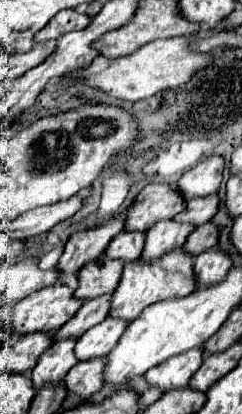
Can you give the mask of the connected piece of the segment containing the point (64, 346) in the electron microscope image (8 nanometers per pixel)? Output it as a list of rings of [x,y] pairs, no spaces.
[[[75,340],[55,342],[49,350],[45,350],[45,354],[41,354],[37,366],[31,372],[35,392],[39,392],[43,386],[61,382],[63,376],[77,364],[73,346],[75,346]]]

